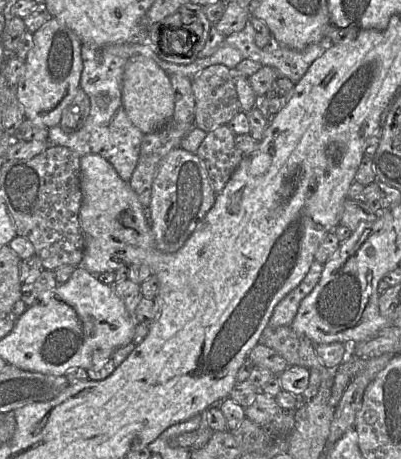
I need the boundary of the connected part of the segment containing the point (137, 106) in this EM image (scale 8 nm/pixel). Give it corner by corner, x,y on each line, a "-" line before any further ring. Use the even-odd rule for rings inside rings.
131,57
124,67
122,101
129,120
144,135
163,128
172,121
175,107
170,76
148,57

